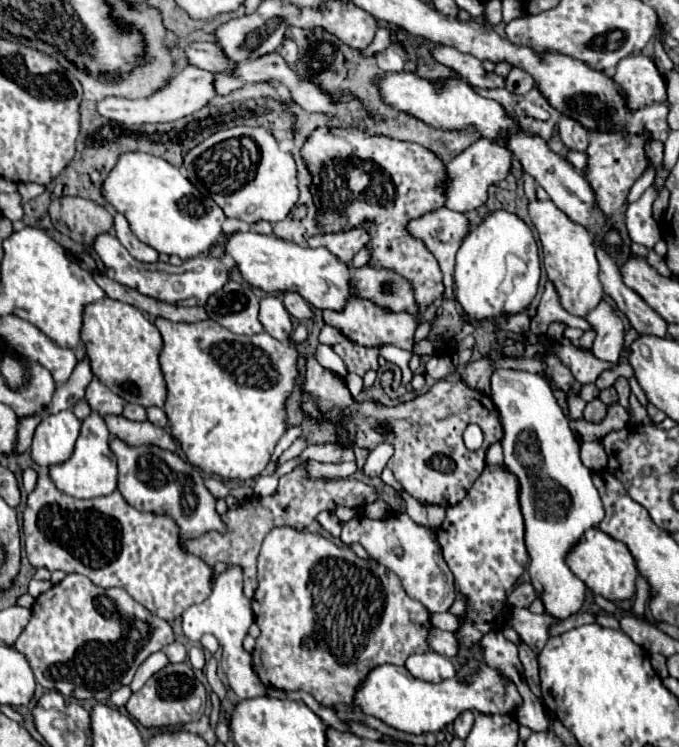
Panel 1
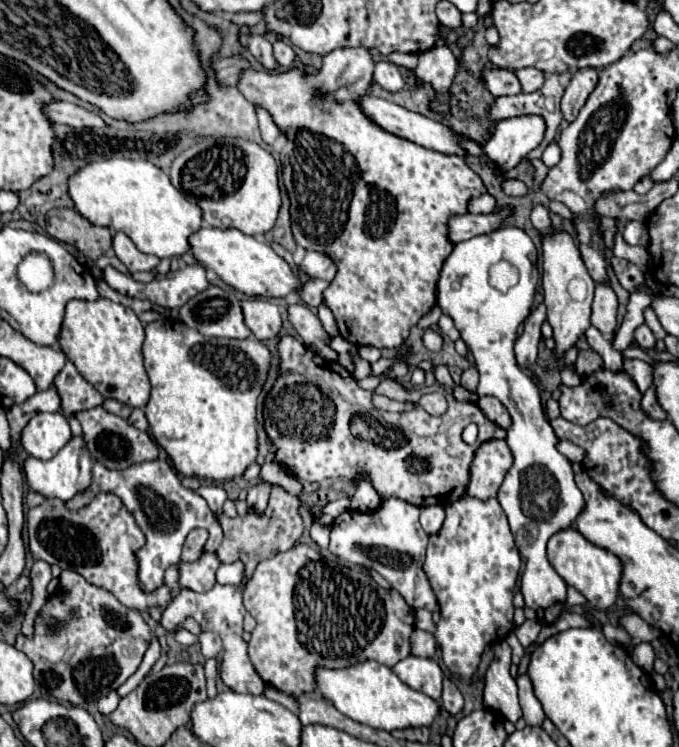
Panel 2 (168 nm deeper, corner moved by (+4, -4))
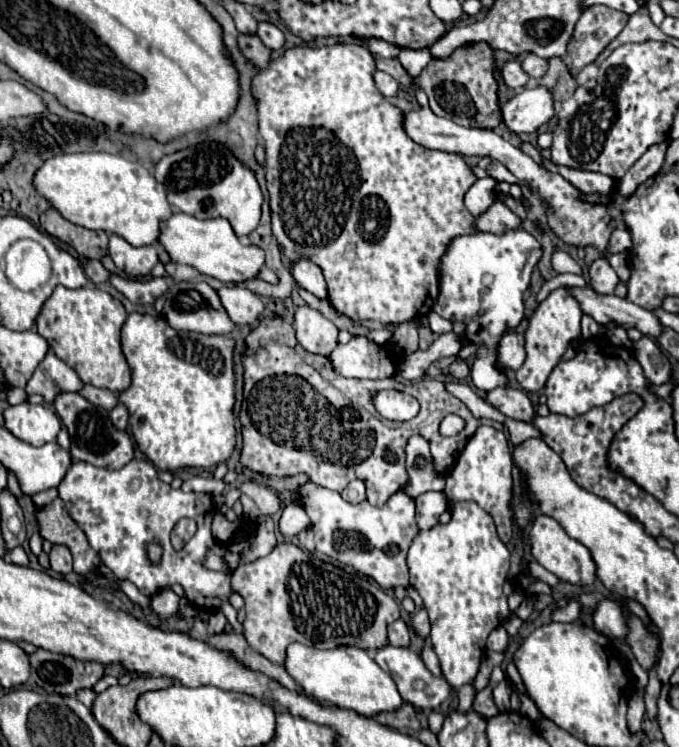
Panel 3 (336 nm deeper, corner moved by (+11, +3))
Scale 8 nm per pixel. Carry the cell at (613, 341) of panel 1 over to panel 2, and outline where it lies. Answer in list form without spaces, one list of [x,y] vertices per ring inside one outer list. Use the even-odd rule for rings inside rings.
[[[609,282],[595,284],[595,300],[591,324],[603,332],[605,338],[611,338],[617,328],[617,294]]]

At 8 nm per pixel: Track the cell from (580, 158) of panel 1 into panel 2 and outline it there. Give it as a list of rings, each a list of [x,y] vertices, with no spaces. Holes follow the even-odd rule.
[[[551,142],[551,144],[545,148],[543,156],[541,156],[541,160],[545,162],[545,166],[547,166],[547,168],[555,166],[555,164],[559,162],[559,158],[561,158],[561,150],[559,150],[559,146],[557,146],[555,142]]]

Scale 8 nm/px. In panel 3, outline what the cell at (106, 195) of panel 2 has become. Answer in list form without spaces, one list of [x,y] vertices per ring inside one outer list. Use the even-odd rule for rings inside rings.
[[[72,153],[52,157],[36,173],[36,189],[68,221],[86,229],[102,229],[124,237],[130,245],[158,243],[160,223],[172,217],[166,189],[138,161],[112,153]]]

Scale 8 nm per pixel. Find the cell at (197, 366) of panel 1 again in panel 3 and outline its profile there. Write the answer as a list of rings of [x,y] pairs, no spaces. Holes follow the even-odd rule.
[[[128,315],[122,327],[122,351],[132,369],[132,385],[118,399],[130,411],[140,451],[158,469],[210,469],[234,453],[234,347],[236,341],[226,335],[176,331],[162,315]]]

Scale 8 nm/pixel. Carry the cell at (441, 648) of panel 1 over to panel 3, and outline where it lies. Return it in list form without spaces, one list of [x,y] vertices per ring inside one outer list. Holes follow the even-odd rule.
[[[398,619],[388,627],[388,641],[394,647],[408,647],[410,645],[410,627]]]

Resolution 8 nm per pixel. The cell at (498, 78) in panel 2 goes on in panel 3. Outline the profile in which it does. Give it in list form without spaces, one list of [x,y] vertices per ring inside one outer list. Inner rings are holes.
[[[512,59],[512,61],[504,63],[504,67],[502,67],[502,81],[512,89],[520,89],[530,81],[530,77],[522,71],[520,63]]]

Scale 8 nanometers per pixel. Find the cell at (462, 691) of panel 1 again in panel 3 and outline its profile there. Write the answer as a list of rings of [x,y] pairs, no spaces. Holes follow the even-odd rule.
[[[290,645],[286,671],[298,681],[298,685],[318,701],[350,709],[362,717],[376,717],[378,713],[396,711],[404,705],[402,695],[396,689],[394,679],[380,669],[372,655],[360,647],[340,649],[312,649],[306,645]]]

